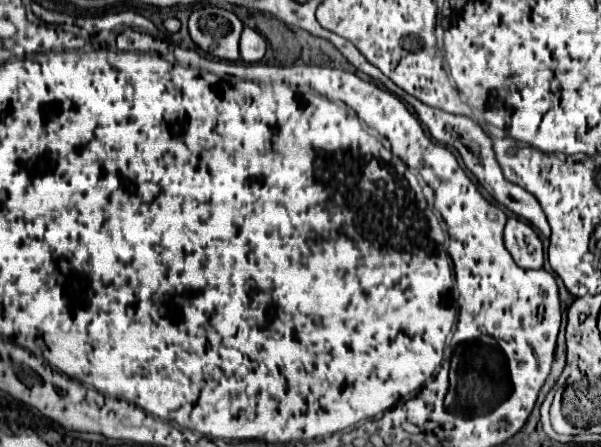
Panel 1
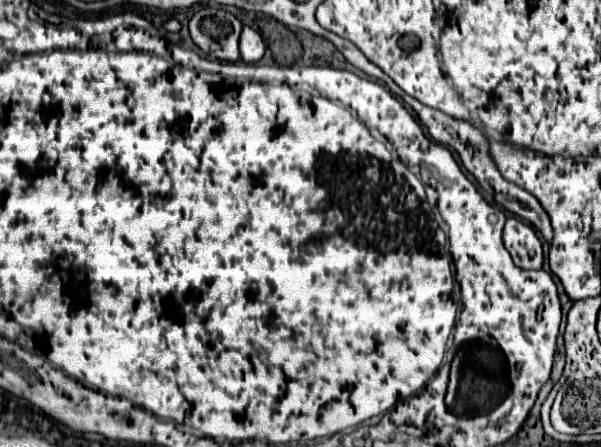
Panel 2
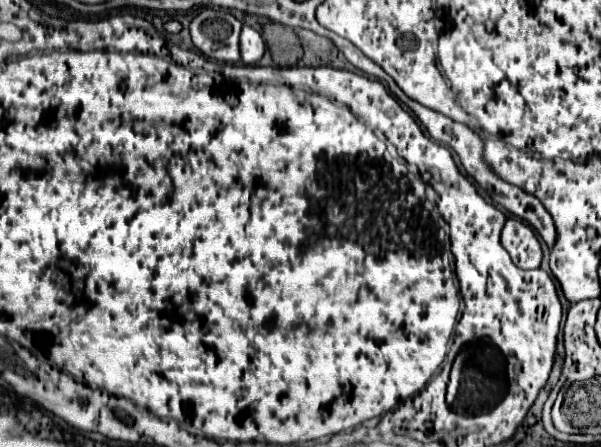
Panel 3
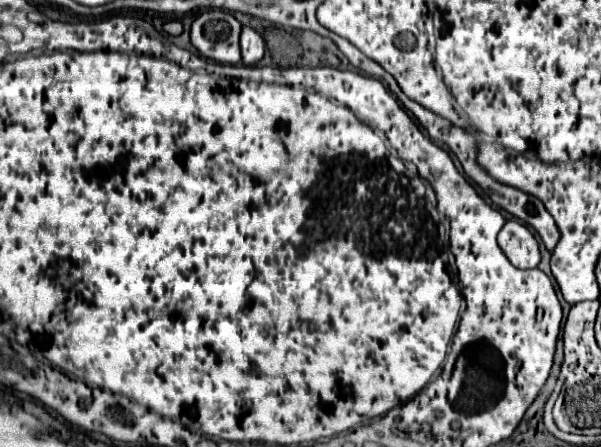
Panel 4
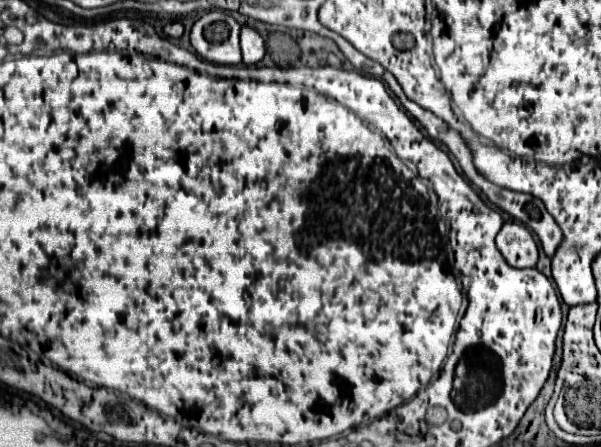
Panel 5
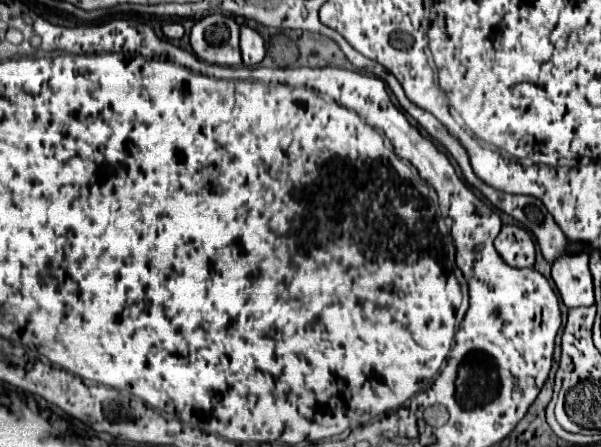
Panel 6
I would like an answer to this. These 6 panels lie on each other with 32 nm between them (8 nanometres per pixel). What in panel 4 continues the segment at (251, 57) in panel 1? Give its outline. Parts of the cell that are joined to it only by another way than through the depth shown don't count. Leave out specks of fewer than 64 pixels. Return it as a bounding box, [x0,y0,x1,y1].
[240,26,266,64]

